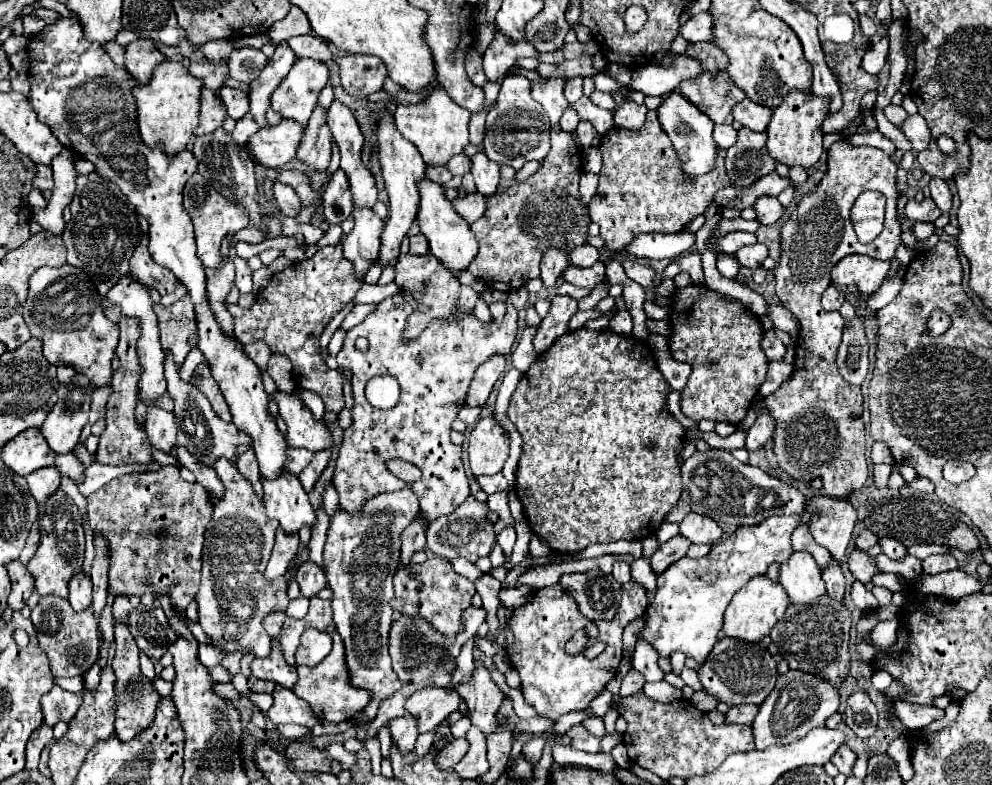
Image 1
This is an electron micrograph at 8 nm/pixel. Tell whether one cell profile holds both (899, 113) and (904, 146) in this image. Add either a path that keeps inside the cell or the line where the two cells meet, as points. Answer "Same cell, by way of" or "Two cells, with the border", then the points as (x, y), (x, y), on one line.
Two cells, with the border (883, 110), (884, 115), (886, 115), (886, 119), (888, 119), (890, 123), (893, 123), (896, 127), (899, 128)

